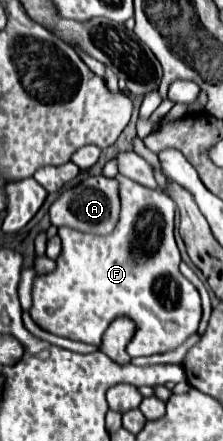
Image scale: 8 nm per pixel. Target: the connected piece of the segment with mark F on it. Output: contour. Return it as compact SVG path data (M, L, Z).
M116 175L120 181L120 199L122 213L114 229L114 235L100 237L82 233L70 227L60 227L58 235L62 239L62 253L56 259L56 271L50 275L40 275L32 289L32 309L30 317L38 327L60 337L74 341L90 343L100 347L102 335L116 317L130 317L136 323L136 335L128 343L130 357L168 353L180 347L190 335L198 331L202 317L200 295L196 287L180 273L180 251L174 241L174 215L176 203L160 189L148 189L140 183L134 183L122 175Z

